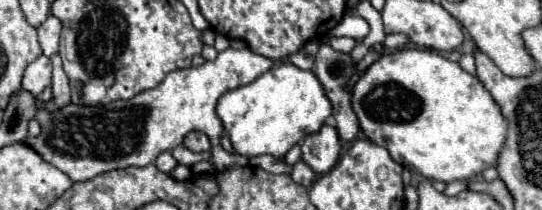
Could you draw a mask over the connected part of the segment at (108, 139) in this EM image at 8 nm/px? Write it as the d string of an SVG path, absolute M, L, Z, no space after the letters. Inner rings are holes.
M228 47L218 53L216 61L206 61L202 67L194 69L172 71L158 87L142 91L132 99L96 107L68 103L50 113L50 119L42 125L38 137L26 137L24 143L44 161L64 171L72 181L88 181L100 173L124 167L146 167L154 163L162 151L178 147L190 131L206 133L212 147L220 147L224 129L216 115L218 97L254 81L272 65L274 61L252 53L248 47Z

